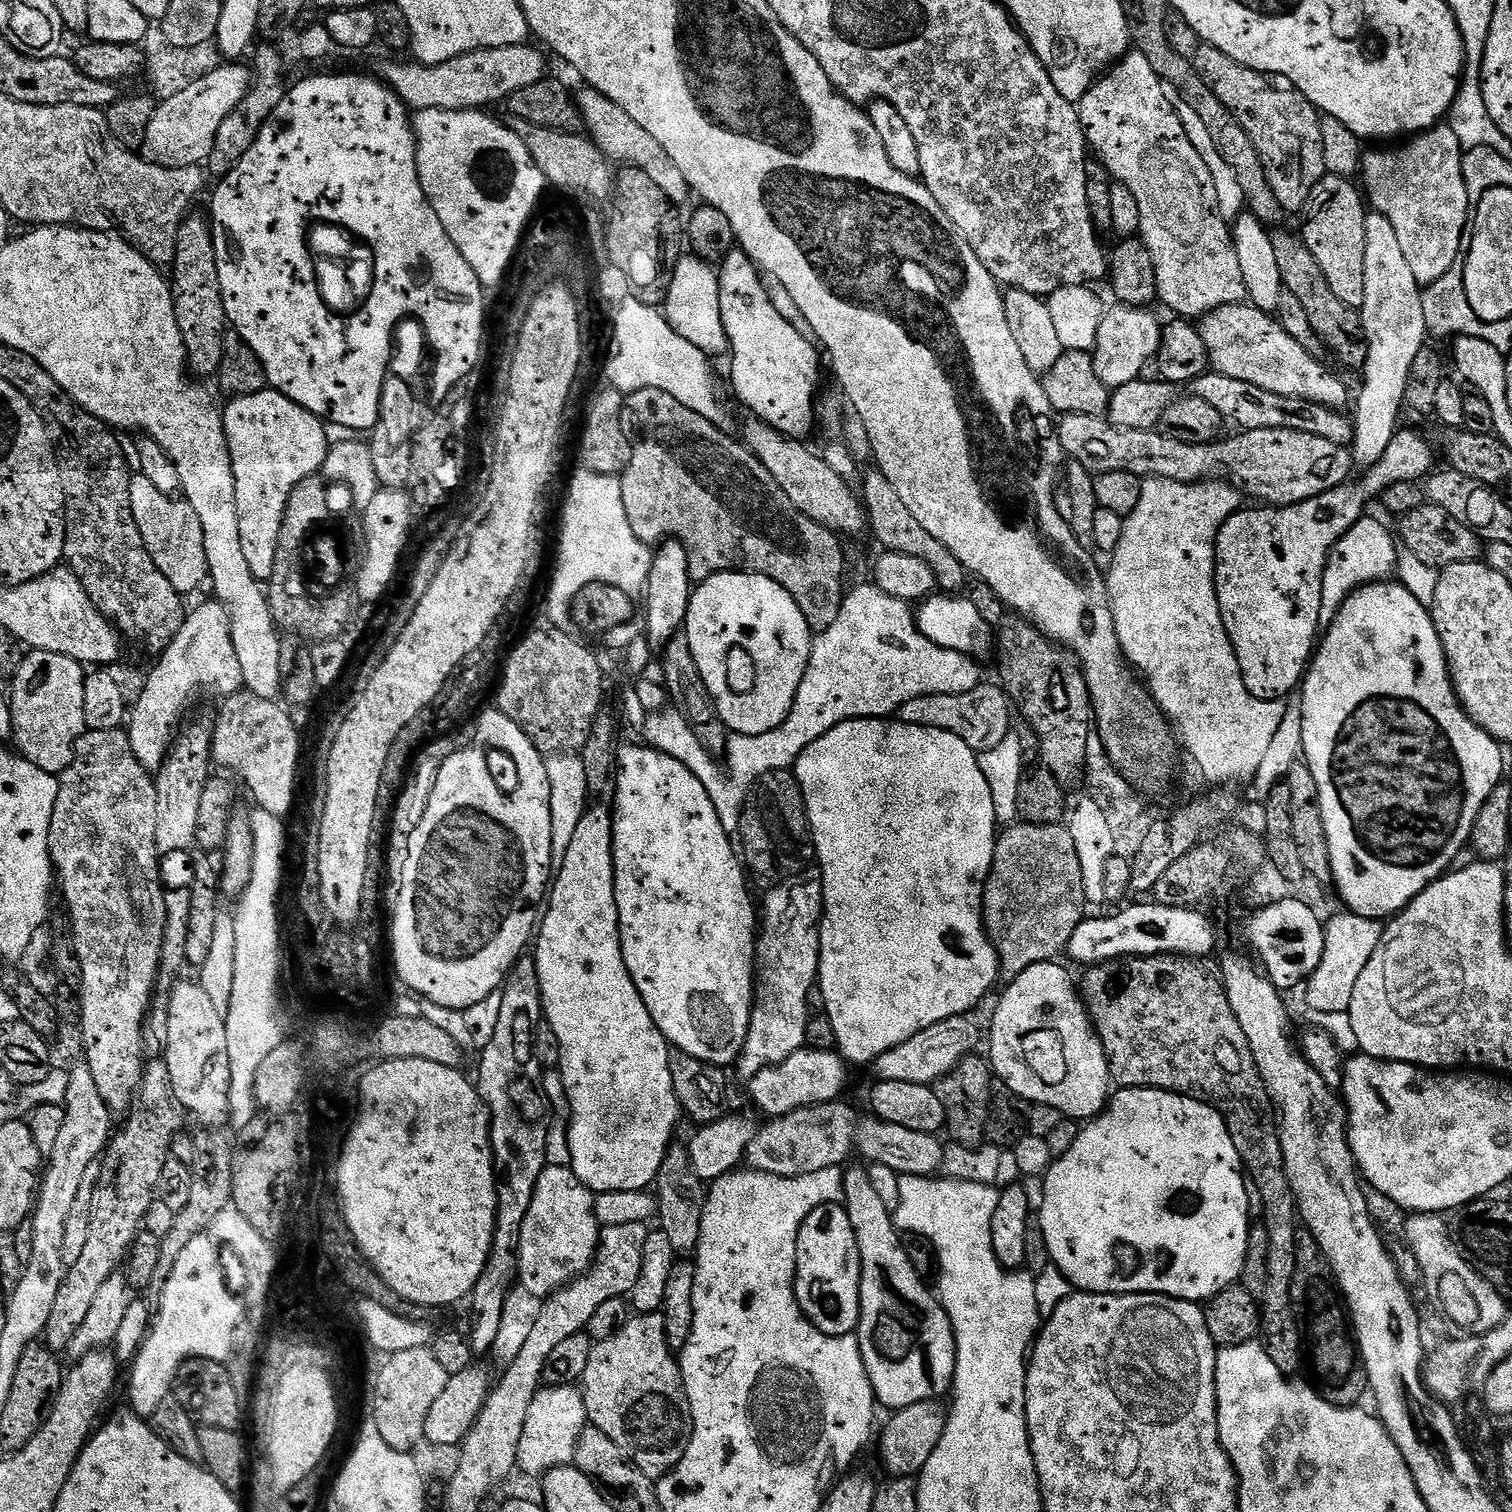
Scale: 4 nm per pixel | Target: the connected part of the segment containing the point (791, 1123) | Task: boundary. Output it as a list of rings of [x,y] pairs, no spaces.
[[[844,1103],[816,1104],[813,1108],[769,1119],[768,1125],[765,1128],[763,1125],[750,1142],[747,1167],[775,1176],[814,1174],[814,1170],[847,1165],[853,1148],[858,1155],[865,1156],[865,1161],[890,1166],[890,1170],[900,1173],[901,1177],[931,1177],[940,1172],[944,1144],[939,1135],[906,1129],[872,1114],[856,1116],[855,1110]]]

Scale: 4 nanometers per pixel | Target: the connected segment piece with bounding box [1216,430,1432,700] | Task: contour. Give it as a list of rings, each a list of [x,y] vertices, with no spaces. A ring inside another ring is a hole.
[[[1400,430],[1386,452],[1363,473],[1364,477],[1357,484],[1345,482],[1334,490],[1326,490],[1326,494],[1297,504],[1245,507],[1220,527],[1216,539],[1216,597],[1244,685],[1254,698],[1279,700],[1301,687],[1321,631],[1322,578],[1330,550],[1365,515],[1368,500],[1375,501],[1380,493],[1394,486],[1394,482],[1423,481],[1423,472],[1431,468],[1431,446],[1418,433]]]

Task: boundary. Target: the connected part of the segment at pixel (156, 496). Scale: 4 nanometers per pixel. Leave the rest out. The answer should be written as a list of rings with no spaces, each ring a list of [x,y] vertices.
[[[136,474],[130,482],[130,510],[134,510],[138,534],[142,534],[142,542],[146,542],[146,550],[154,566],[162,570],[166,582],[170,582],[170,586],[174,586],[174,590],[181,594],[196,592],[203,584],[205,587],[209,579],[206,538],[202,522],[188,501],[162,494],[146,477]]]

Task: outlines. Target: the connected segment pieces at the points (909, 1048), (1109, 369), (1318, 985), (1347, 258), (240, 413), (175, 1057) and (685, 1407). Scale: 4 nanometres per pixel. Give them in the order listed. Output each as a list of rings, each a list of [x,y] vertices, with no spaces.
[[[951,1016],[902,1042],[902,1046],[894,1046],[894,1050],[886,1050],[876,1060],[874,1071],[879,1079],[890,1082],[935,1085],[936,1081],[951,1074],[966,1057],[973,1055],[976,1044],[976,1028],[964,1016]]]
[[[1117,303],[1116,308],[1109,307],[1104,313],[1101,325],[1098,326],[1097,340],[1092,352],[1094,370],[1098,378],[1102,378],[1108,389],[1126,386],[1126,382],[1134,382],[1140,379],[1142,366],[1154,359],[1156,351],[1160,348],[1161,321],[1156,321],[1156,316],[1148,308],[1128,308],[1125,304]]]
[[[1347,910],[1341,913],[1341,916],[1332,916],[1326,920],[1322,962],[1318,962],[1303,989],[1309,1006],[1324,1016],[1336,1016],[1339,1012],[1340,1015],[1347,1013],[1350,998],[1354,998],[1354,986],[1358,986],[1358,978],[1362,970],[1366,970],[1366,962],[1370,962],[1378,942],[1382,942],[1384,937],[1385,925],[1381,921],[1356,916]]]
[[[1325,175],[1323,180],[1316,183],[1315,190],[1303,209],[1305,224],[1298,229],[1304,245],[1314,254],[1314,262],[1322,266],[1322,274],[1326,274],[1326,282],[1334,295],[1346,306],[1360,310],[1365,297],[1365,253],[1366,253],[1366,200],[1361,189],[1352,185],[1353,181],[1346,176]]]
[[[265,390],[258,394],[250,394],[249,396],[238,396],[229,399],[227,403],[228,409],[225,407],[222,415],[224,418],[224,433],[228,443],[228,453],[232,459],[232,469],[234,470],[234,490],[236,491],[236,501],[238,502],[238,534],[242,534],[242,554],[246,558],[246,563],[250,565],[250,574],[253,578],[261,582],[268,582],[271,581],[274,574],[274,562],[278,554],[278,534],[282,530],[282,522],[286,514],[286,502],[290,502],[290,494],[294,490],[294,486],[298,486],[298,482],[302,482],[306,478],[317,475],[323,469],[326,462],[329,445],[326,440],[326,430],[324,429],[325,421],[321,420],[319,416],[314,415],[310,410],[298,406],[298,402],[286,398],[275,390]]]
[[[177,983],[169,998],[168,1025],[168,1053],[162,1056],[163,1063],[168,1065],[168,1073],[172,1079],[172,1089],[183,1106],[185,1113],[197,1116],[208,1126],[220,1126],[228,1116],[228,1103],[232,1100],[232,1076],[234,1069],[230,1066],[230,1054],[228,1053],[228,1039],[226,1038],[226,1026],[224,1025],[225,1013],[210,1002],[206,990],[200,988],[199,983]]]
[[[660,1312],[633,1315],[618,1334],[593,1343],[590,1360],[586,1362],[582,1391],[591,1427],[602,1430],[602,1434],[624,1452],[639,1472],[659,1478],[676,1467],[692,1437],[692,1415],[680,1366],[674,1352],[668,1348]]]

